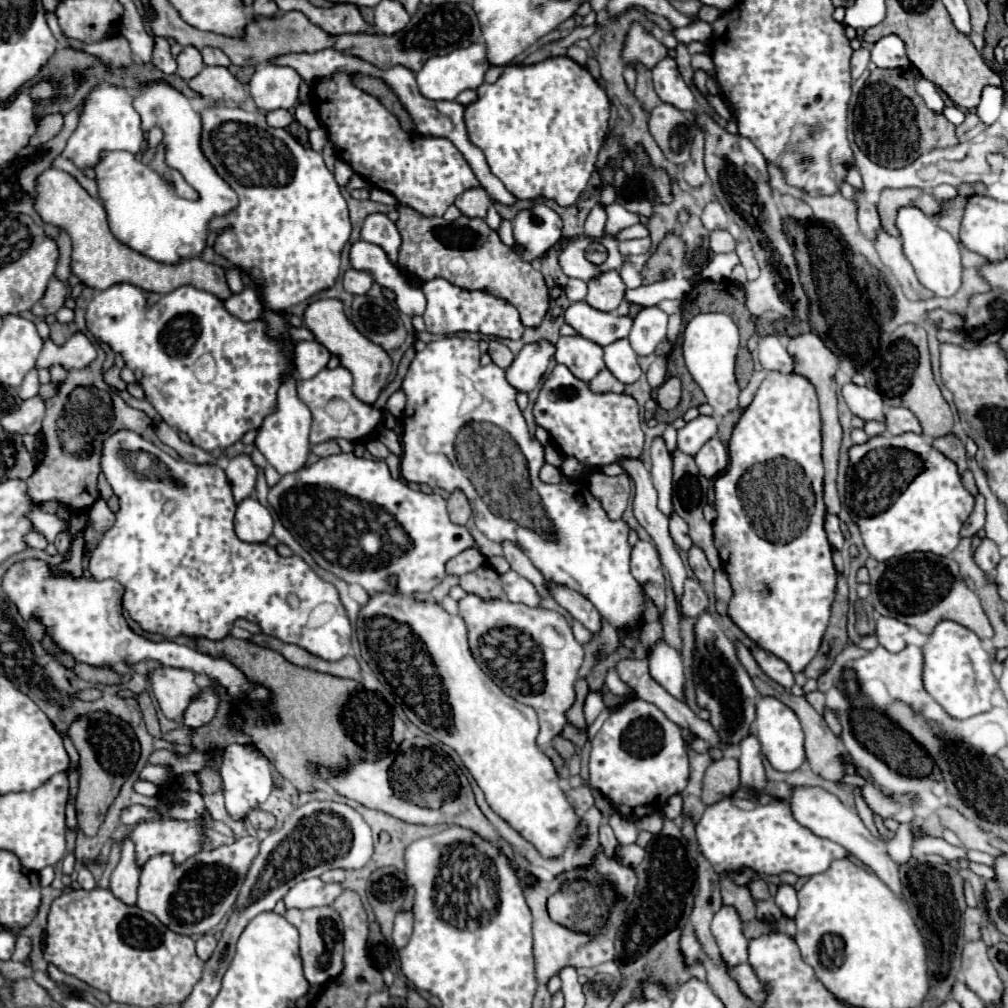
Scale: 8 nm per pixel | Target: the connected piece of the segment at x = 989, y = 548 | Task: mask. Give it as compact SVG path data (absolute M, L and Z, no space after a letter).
M983 538L983 540L981 540L981 544L975 548L973 558L975 558L975 564L977 564L981 570L989 572L989 574L995 572L995 566L997 566L999 560L1001 560L999 550L997 550L997 544L995 544L993 540L989 540L989 538Z

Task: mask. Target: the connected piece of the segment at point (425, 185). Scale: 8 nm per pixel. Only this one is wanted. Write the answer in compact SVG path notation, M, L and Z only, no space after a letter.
M349 74L319 80L313 86L313 106L327 126L337 158L347 162L371 186L397 196L401 206L409 206L423 216L443 216L463 190L479 186L463 154L449 140L405 132L375 96L353 86Z

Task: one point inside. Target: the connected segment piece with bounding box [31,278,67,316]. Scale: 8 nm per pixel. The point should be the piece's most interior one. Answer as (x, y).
(56, 293)

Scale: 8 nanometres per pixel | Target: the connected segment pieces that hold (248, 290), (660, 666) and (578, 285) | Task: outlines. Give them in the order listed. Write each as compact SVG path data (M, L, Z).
M245 286L239 294L231 294L223 304L233 316L237 316L245 322L261 318L263 310L265 310L263 304L259 302L259 296L257 296L255 288L251 288L251 286Z
M657 640L655 644L649 646L647 660L649 660L649 674L669 694L675 694L675 698L683 698L685 676L683 676L683 662L679 652L671 648L667 642Z
M569 278L567 286L565 286L565 294L571 302L581 302L587 296L587 282L577 280L577 278Z

